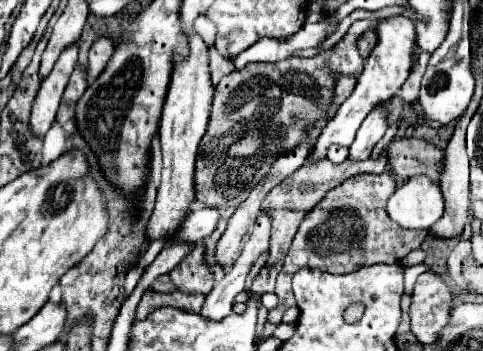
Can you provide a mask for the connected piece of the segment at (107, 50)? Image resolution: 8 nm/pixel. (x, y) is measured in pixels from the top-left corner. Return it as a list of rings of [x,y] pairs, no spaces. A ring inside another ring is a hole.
[[[100,37],[98,41],[94,41],[88,53],[88,69],[86,69],[88,81],[94,81],[106,69],[112,53],[114,53],[114,43],[110,39]]]

